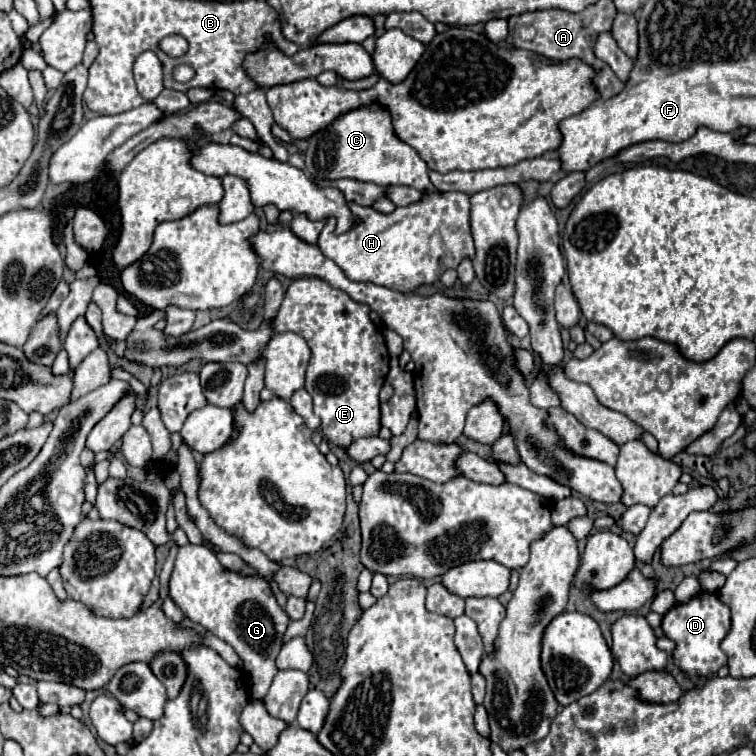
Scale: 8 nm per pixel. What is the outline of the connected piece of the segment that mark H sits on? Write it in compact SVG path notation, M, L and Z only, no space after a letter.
M424 194L420 202L396 208L392 214L382 214L354 202L350 202L350 210L358 218L358 224L346 234L336 236L336 224L334 220L328 220L318 236L318 248L354 282L372 282L412 294L420 284L432 284L444 270L456 268L464 256L474 256L468 194Z

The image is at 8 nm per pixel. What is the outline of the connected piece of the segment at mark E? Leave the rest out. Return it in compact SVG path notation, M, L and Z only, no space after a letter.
M300 278L294 280L280 306L278 318L274 322L276 332L296 332L310 346L310 360L306 368L306 390L314 400L314 414L322 420L320 432L328 442L338 448L348 448L354 440L364 436L378 436L380 430L380 402L378 392L388 374L388 350L382 332L370 320L370 306L354 302L346 292L332 288L320 278Z

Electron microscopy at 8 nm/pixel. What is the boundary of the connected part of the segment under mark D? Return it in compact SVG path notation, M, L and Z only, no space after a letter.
M700 592L694 598L690 598L684 604L674 604L664 616L662 616L662 630L664 636L676 642L676 648L672 652L674 664L688 676L712 676L722 666L726 666L726 654L720 648L720 642L730 632L730 608L718 598L718 594L712 592Z

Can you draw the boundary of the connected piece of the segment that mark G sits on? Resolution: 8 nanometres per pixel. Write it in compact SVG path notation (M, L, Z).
M186 544L178 548L174 572L170 576L170 598L180 604L180 610L192 622L204 626L234 648L244 662L250 696L262 700L278 672L274 660L282 648L282 636L290 622L284 608L278 606L268 582L260 576L240 576L224 570L208 548Z

